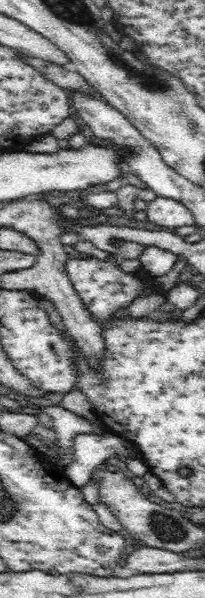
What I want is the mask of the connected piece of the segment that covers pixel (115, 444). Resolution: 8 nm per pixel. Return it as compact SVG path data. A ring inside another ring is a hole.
M80 434L74 439L74 453L67 469L63 468L65 477L76 488L87 485L91 479L91 471L97 467L97 463L115 461L117 457L127 454L129 447L136 448L120 437L107 435Z

